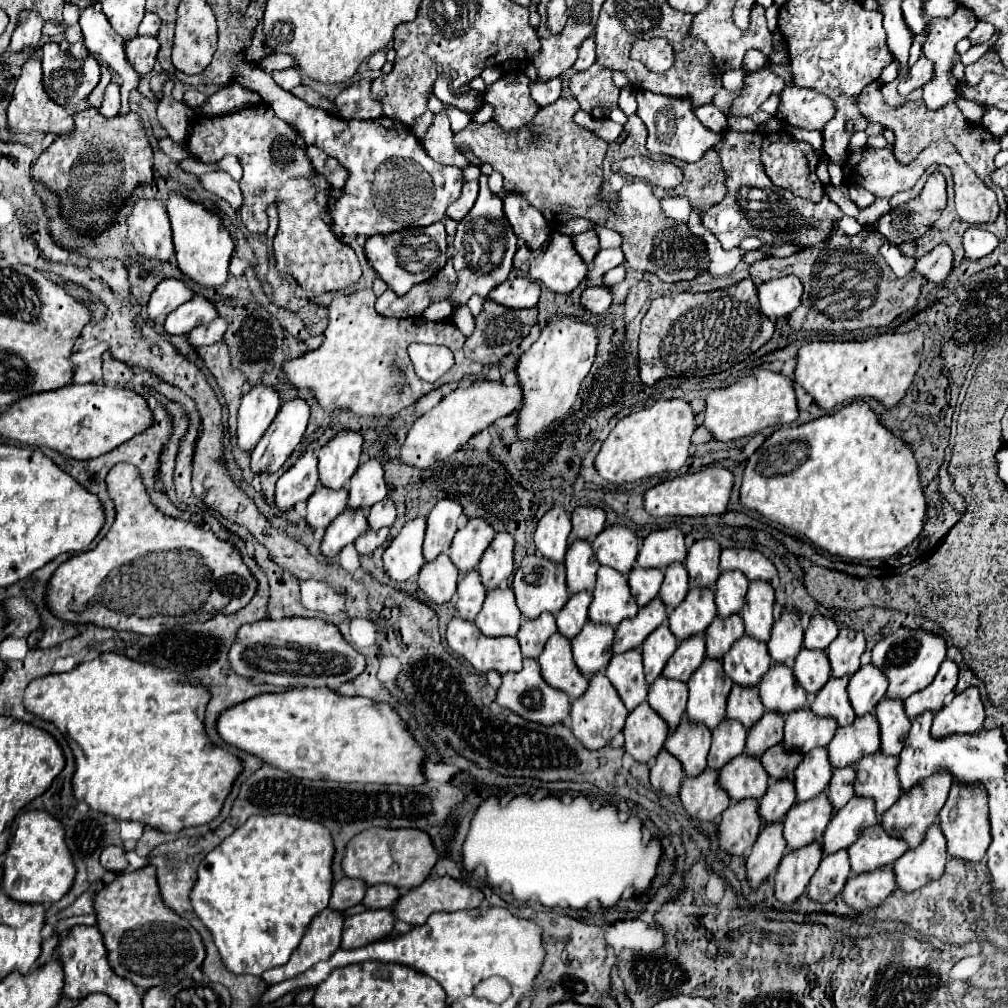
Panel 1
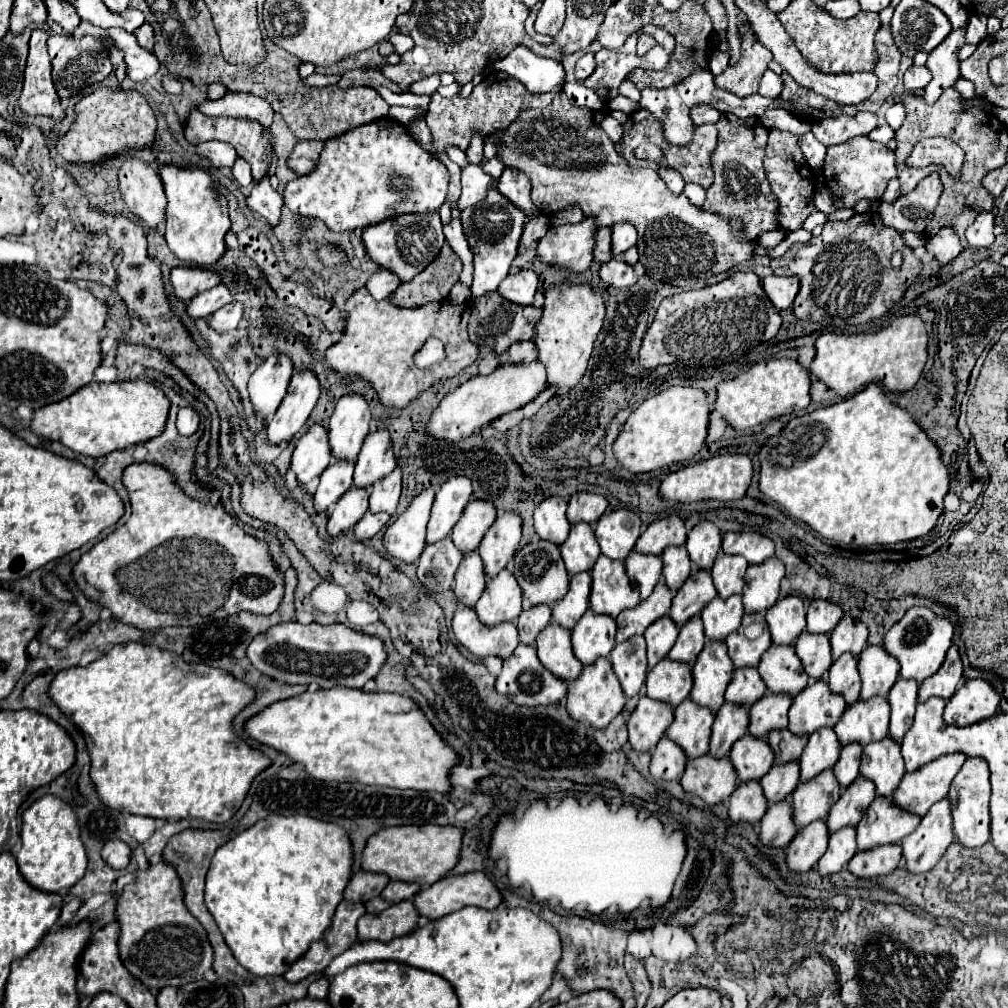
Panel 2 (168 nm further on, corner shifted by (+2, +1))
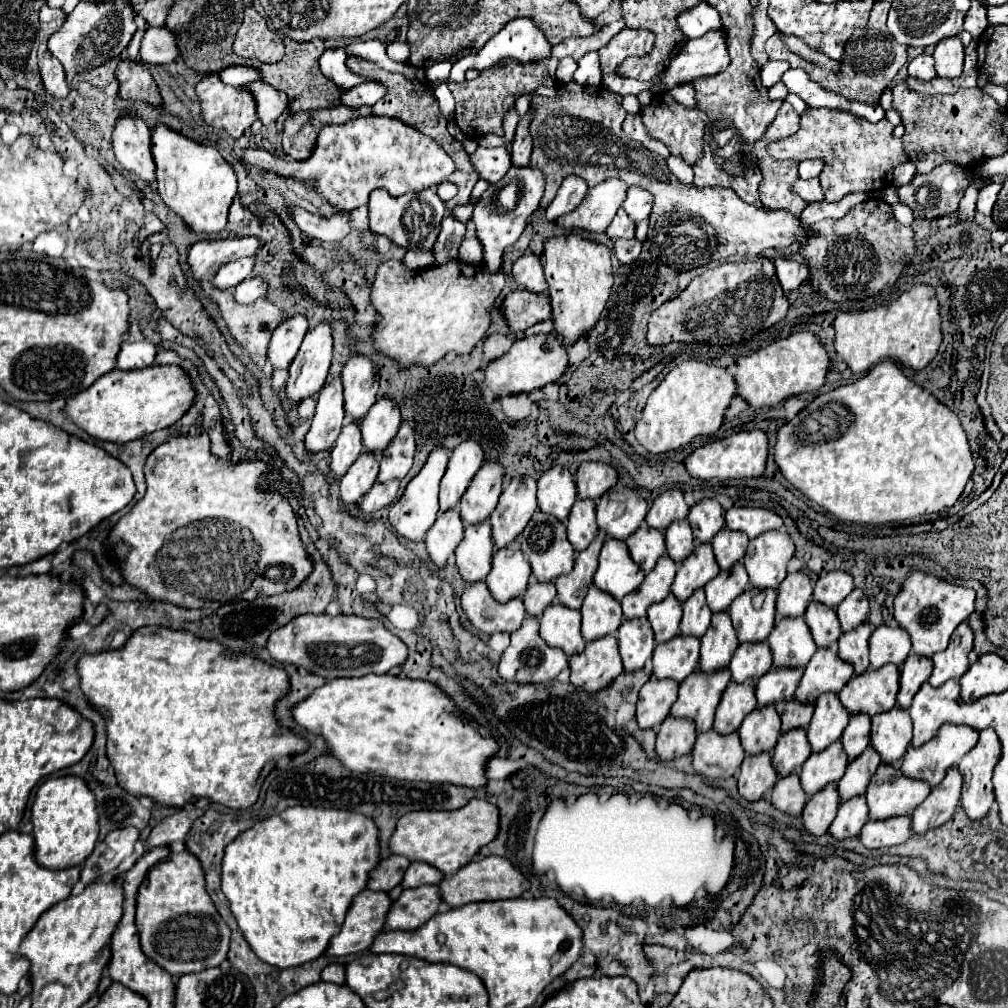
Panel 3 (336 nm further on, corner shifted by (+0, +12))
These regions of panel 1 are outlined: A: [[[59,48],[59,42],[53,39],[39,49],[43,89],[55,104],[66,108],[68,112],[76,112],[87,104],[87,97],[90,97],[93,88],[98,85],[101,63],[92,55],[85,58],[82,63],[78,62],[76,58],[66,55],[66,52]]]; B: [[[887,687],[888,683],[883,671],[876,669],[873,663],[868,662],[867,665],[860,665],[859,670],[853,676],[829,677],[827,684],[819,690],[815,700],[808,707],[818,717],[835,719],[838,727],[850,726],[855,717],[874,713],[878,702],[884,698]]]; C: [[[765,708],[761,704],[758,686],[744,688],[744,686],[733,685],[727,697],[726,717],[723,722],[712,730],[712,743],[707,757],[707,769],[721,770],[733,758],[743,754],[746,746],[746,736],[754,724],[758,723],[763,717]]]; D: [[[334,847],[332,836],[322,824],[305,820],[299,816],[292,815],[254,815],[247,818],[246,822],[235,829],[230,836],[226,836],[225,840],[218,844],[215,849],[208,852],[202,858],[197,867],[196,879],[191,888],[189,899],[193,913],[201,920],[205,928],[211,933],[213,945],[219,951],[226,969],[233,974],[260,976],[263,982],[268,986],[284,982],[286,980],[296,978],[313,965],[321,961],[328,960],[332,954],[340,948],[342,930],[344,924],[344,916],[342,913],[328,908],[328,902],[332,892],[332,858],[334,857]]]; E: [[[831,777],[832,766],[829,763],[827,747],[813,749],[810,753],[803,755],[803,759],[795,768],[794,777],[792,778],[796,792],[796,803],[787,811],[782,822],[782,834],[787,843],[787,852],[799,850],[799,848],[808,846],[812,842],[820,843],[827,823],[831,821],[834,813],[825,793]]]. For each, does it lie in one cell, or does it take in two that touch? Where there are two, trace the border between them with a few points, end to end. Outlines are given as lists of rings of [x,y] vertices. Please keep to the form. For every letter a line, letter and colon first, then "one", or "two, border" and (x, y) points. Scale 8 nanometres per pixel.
A: one
B: two, border (850, 677), (846, 685), (846, 693), (850, 706), (856, 716)
C: two, border (726, 717), (737, 720), (747, 731)
D: two, border (327, 907), (306, 925), (300, 942), (288, 960), (267, 969), (261, 976)
E: two, border (824, 792), (809, 800), (796, 803)

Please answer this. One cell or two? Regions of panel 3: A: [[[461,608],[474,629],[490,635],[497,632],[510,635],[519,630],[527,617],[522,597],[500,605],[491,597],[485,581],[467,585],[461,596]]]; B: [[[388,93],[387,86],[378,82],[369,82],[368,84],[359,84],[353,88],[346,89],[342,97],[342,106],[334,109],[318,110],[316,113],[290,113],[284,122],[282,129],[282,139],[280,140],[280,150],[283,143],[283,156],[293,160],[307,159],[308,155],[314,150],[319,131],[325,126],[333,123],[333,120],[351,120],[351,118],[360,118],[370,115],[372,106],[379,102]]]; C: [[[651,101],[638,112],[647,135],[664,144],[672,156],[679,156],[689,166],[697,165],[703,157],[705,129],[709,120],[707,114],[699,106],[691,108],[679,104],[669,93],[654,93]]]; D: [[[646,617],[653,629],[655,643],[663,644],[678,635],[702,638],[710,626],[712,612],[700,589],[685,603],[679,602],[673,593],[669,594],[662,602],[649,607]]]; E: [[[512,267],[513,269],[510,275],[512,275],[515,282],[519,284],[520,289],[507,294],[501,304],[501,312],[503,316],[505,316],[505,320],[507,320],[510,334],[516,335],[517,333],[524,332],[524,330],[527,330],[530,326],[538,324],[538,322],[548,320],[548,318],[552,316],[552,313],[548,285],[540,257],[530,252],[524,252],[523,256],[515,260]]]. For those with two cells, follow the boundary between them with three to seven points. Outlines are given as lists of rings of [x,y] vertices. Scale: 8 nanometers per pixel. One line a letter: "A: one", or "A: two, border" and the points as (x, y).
A: one
B: two, border (342, 105), (355, 107), (367, 104), (371, 106)
C: one
D: two, border (682, 603), (679, 623), (680, 634)
E: two, border (520, 289), (524, 288), (535, 292), (547, 291)

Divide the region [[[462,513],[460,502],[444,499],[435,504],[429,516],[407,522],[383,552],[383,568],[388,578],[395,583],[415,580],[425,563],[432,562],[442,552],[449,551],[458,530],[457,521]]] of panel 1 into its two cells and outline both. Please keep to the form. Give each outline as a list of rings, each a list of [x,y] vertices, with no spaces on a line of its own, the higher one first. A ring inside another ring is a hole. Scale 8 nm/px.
[[[444,499],[437,502],[426,517],[426,531],[422,545],[425,562],[432,562],[442,552],[449,551],[458,530],[457,521],[463,513],[460,502]]]
[[[426,517],[414,518],[403,526],[383,552],[385,574],[397,583],[415,580],[426,563],[422,545],[426,531]]]

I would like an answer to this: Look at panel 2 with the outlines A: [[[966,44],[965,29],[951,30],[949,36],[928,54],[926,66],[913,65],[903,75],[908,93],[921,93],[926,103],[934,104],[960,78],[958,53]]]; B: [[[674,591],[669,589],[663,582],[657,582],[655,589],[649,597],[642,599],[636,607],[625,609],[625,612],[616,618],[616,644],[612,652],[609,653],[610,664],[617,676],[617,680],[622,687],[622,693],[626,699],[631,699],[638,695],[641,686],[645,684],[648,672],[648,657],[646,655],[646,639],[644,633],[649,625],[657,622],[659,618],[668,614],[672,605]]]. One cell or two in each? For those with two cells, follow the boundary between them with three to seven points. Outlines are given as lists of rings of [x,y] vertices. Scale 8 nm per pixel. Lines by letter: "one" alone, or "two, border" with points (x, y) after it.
A: two, border (926, 66), (931, 78), (921, 93)
B: two, border (643, 634), (636, 634), (616, 643)

